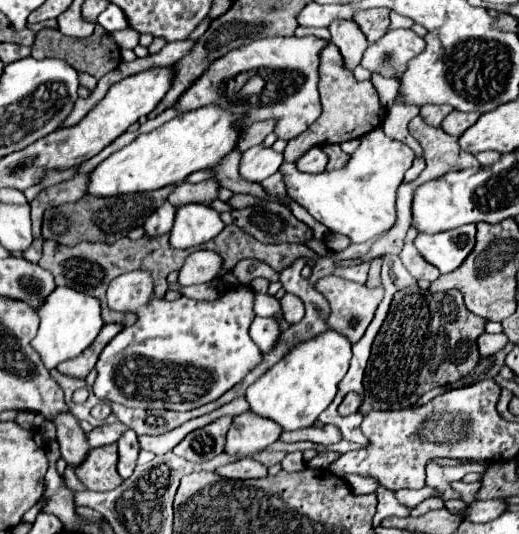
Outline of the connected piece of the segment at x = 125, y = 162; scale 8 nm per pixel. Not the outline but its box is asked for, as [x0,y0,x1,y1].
[86,106,238,196]

